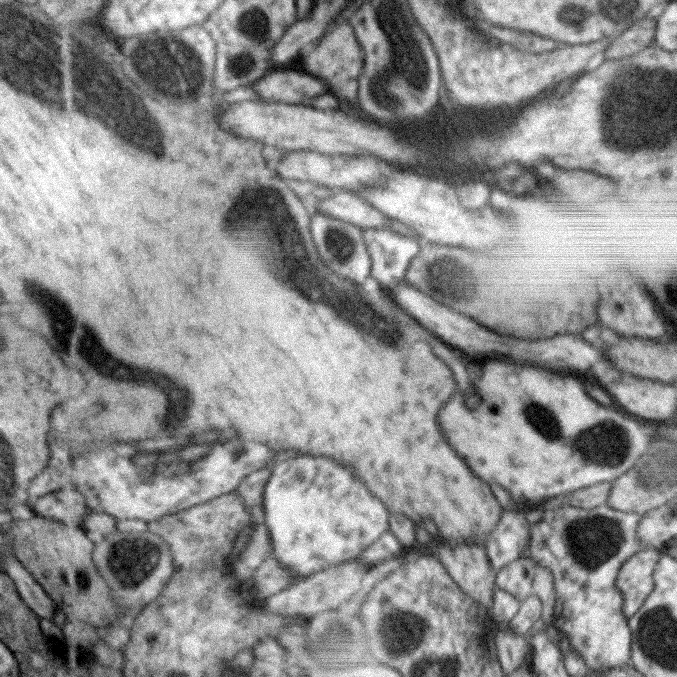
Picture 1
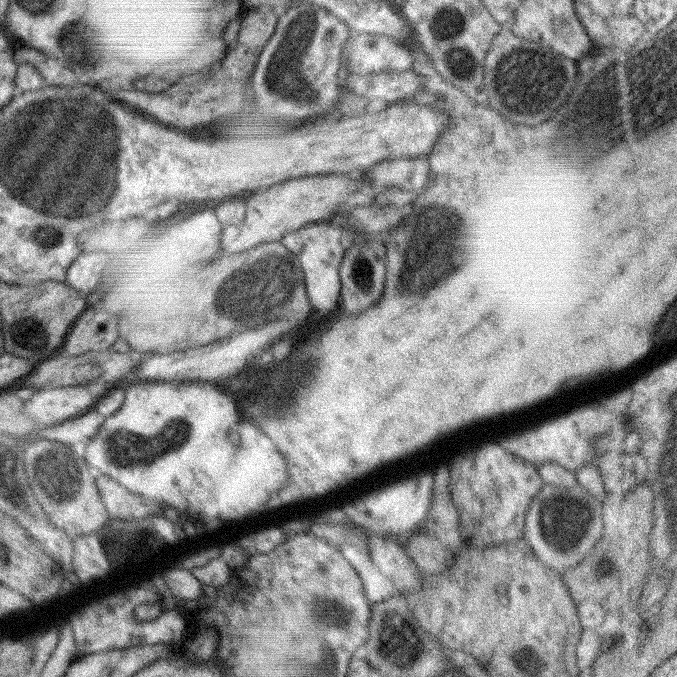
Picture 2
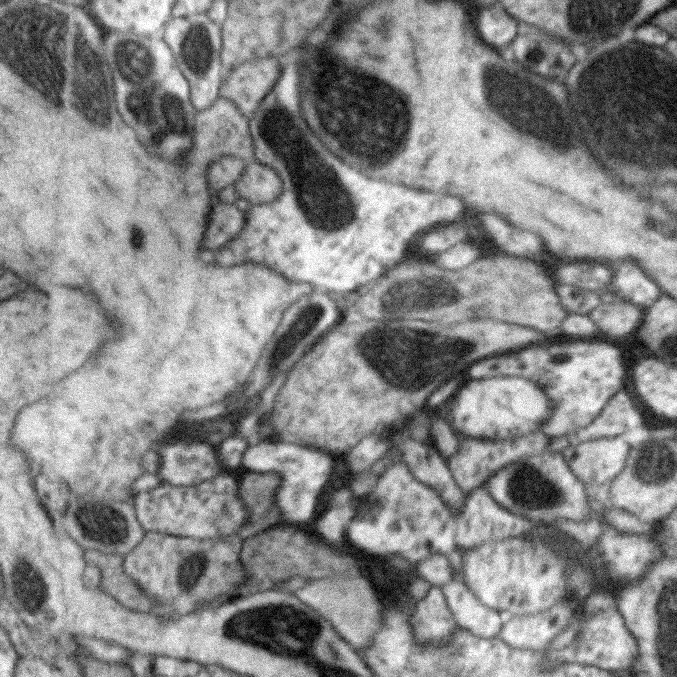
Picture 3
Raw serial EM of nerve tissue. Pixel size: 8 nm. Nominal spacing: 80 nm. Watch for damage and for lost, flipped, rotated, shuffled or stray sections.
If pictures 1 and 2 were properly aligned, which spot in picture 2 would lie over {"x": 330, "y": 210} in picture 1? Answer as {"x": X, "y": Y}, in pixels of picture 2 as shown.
{"x": 364, "y": 222}

